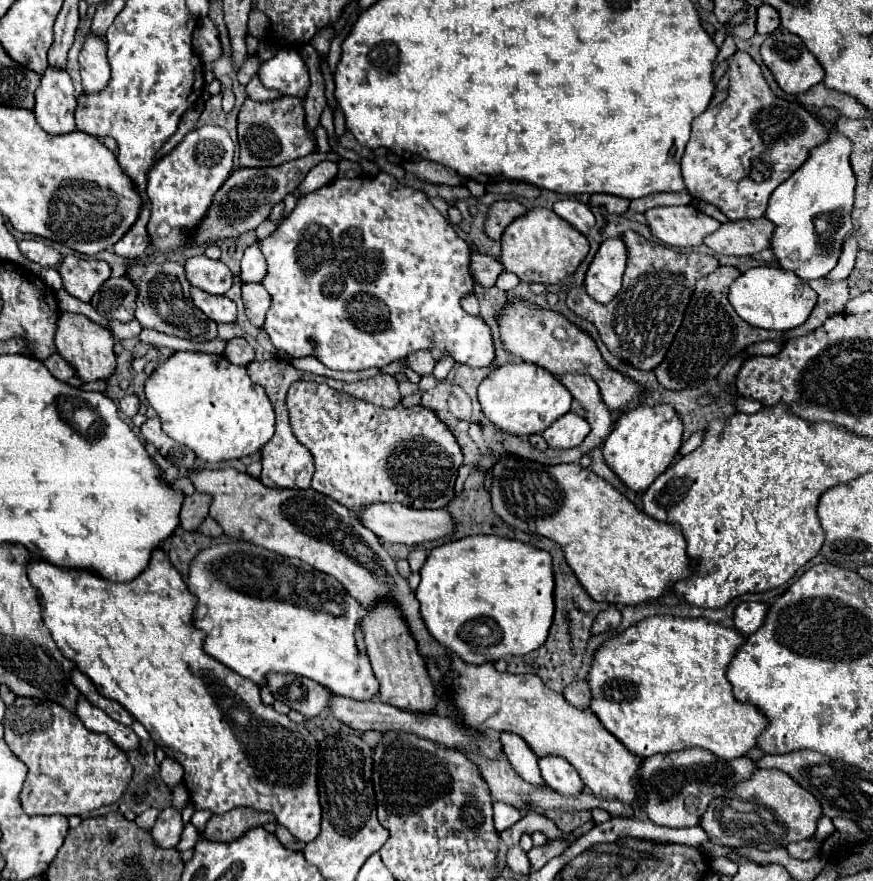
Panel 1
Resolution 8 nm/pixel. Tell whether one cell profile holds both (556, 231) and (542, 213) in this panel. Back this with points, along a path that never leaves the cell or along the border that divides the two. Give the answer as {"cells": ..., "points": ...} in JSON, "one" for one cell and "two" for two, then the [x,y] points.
{"cells":"one","points":[[547,224]]}

